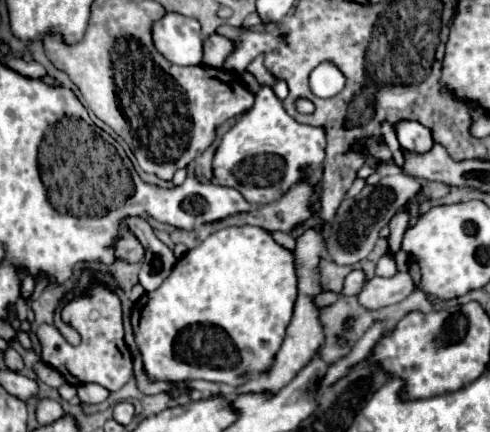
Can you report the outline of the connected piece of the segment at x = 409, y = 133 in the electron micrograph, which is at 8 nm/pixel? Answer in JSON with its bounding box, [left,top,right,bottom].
[396,121,434,153]

